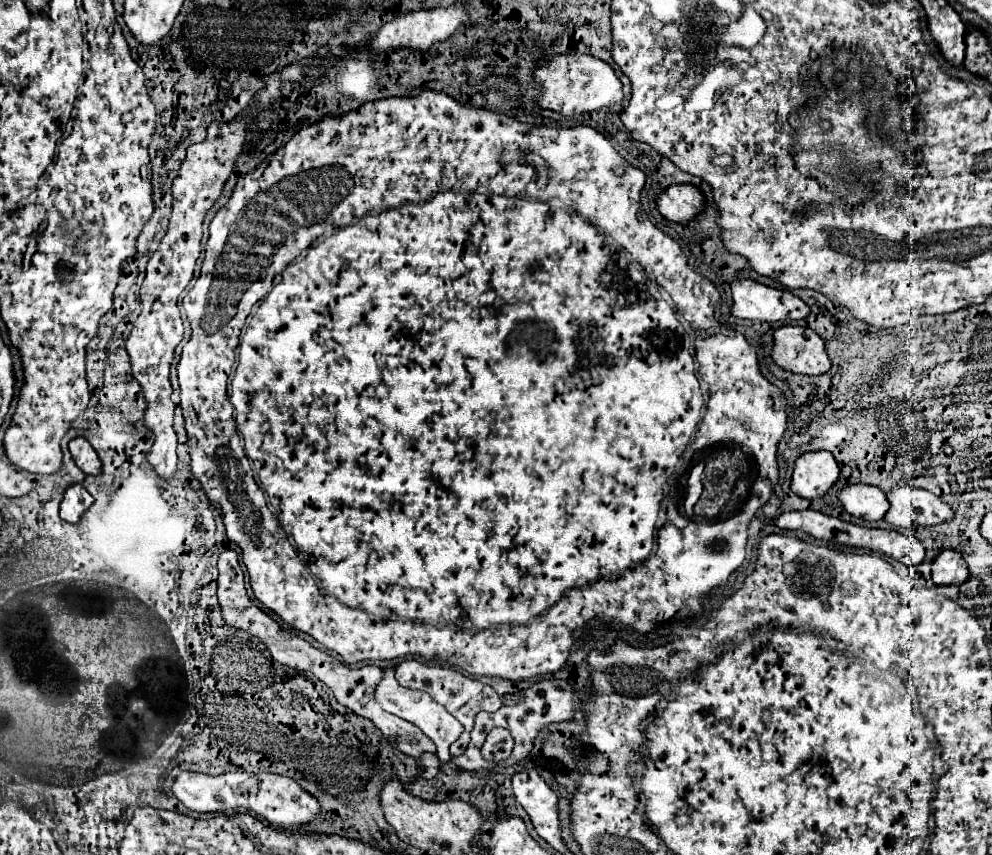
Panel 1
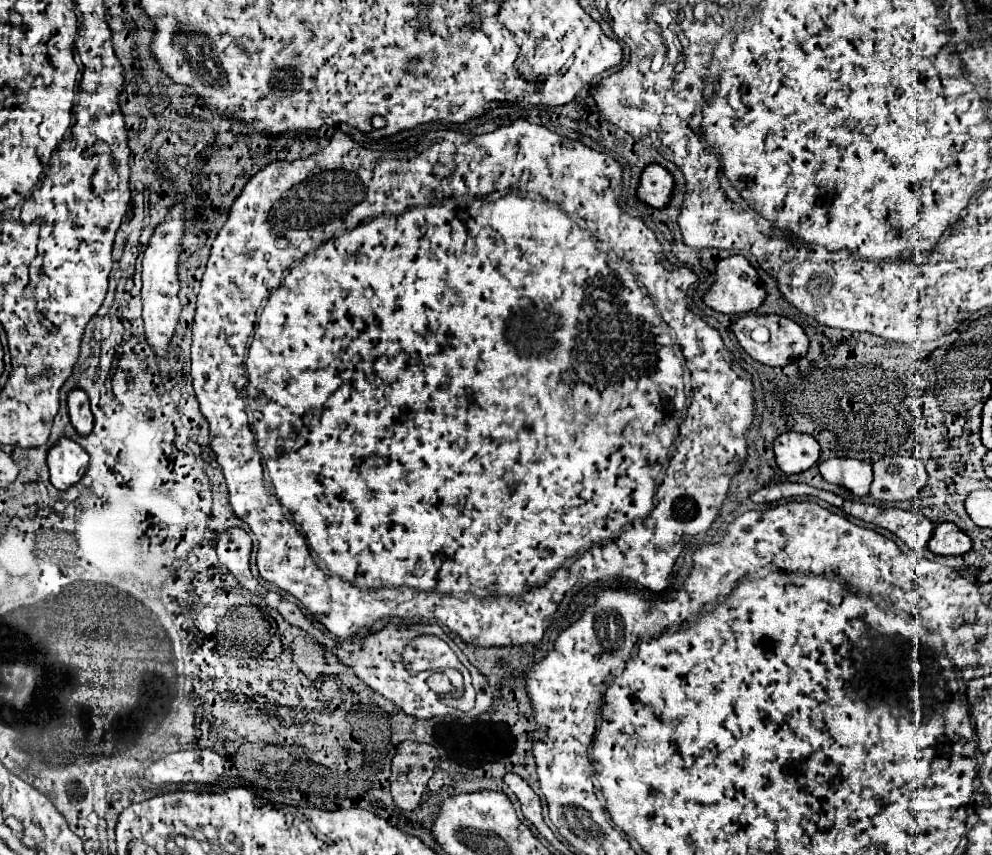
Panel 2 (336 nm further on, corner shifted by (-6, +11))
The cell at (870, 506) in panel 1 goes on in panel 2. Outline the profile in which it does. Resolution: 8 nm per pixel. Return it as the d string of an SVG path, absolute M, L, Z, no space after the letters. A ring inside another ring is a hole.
M833 457L819 463L819 473L827 483L849 489L853 495L863 497L869 493L869 485L873 481L871 463L849 459L849 457Z

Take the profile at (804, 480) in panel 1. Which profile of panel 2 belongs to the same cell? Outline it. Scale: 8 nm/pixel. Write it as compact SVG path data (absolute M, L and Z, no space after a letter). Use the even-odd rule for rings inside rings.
M781 433L773 441L775 463L783 473L807 471L819 459L819 443L805 433Z

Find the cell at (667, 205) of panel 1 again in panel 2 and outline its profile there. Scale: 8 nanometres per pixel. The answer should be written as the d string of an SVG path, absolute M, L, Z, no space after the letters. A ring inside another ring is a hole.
M647 165L641 173L641 181L637 187L637 199L649 207L663 209L673 191L673 177L661 165Z

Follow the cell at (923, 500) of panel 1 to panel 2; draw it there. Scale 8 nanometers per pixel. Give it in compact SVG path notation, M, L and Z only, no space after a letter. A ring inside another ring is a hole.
M883 457L873 463L871 495L879 501L907 501L927 483L927 471L915 457Z

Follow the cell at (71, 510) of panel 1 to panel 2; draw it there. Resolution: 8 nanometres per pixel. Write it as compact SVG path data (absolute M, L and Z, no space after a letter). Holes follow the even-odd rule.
M61 437L59 443L47 451L47 465L53 487L65 491L85 475L89 467L89 455L73 439Z

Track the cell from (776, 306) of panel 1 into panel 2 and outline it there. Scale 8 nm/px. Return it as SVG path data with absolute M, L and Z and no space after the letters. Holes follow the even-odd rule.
M743 255L725 257L717 263L715 281L703 295L703 303L717 313L747 313L765 299L765 289L757 271Z

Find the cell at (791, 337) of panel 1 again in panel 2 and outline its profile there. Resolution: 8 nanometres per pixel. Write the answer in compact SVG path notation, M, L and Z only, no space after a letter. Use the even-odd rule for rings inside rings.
M743 315L735 321L733 325L733 333L739 341L739 345L745 349L745 353L749 357L753 357L755 361L763 363L763 365L769 365L769 367L783 367L795 359L801 359L807 355L807 349L809 349L809 339L805 337L805 331L803 327L799 327L795 321L791 319L785 319L781 315ZM757 325L765 325L771 333L771 339L767 343L755 343L751 339L751 331L757 327Z

